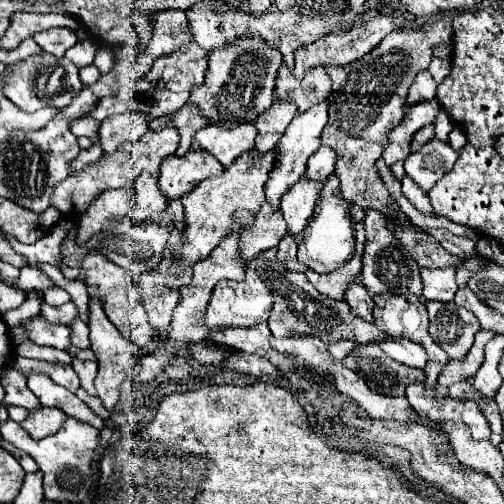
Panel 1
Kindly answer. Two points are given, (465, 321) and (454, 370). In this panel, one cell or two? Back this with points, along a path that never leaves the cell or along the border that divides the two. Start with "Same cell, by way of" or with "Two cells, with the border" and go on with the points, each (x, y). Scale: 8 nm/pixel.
Two cells, with the border (448, 358), (455, 360), (466, 357), (468, 355), (468, 352), (471, 350), (471, 347), (473, 346), (475, 335), (481, 329)

